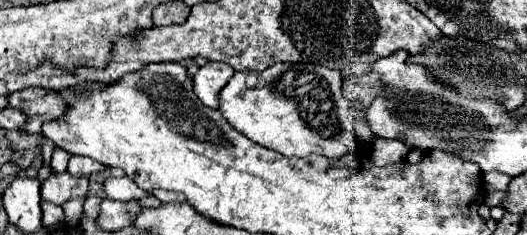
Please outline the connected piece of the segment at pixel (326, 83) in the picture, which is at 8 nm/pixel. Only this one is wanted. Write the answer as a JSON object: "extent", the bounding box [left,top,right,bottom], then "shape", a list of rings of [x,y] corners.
{"extent":[220,63,358,159],"shape":[[[276,63],[266,73],[234,73],[228,85],[220,93],[220,111],[228,123],[242,135],[274,149],[286,157],[308,157],[310,153],[324,155],[328,159],[340,159],[358,147],[354,135],[354,121],[350,115],[350,103],[342,95],[340,71],[314,63]]]}

